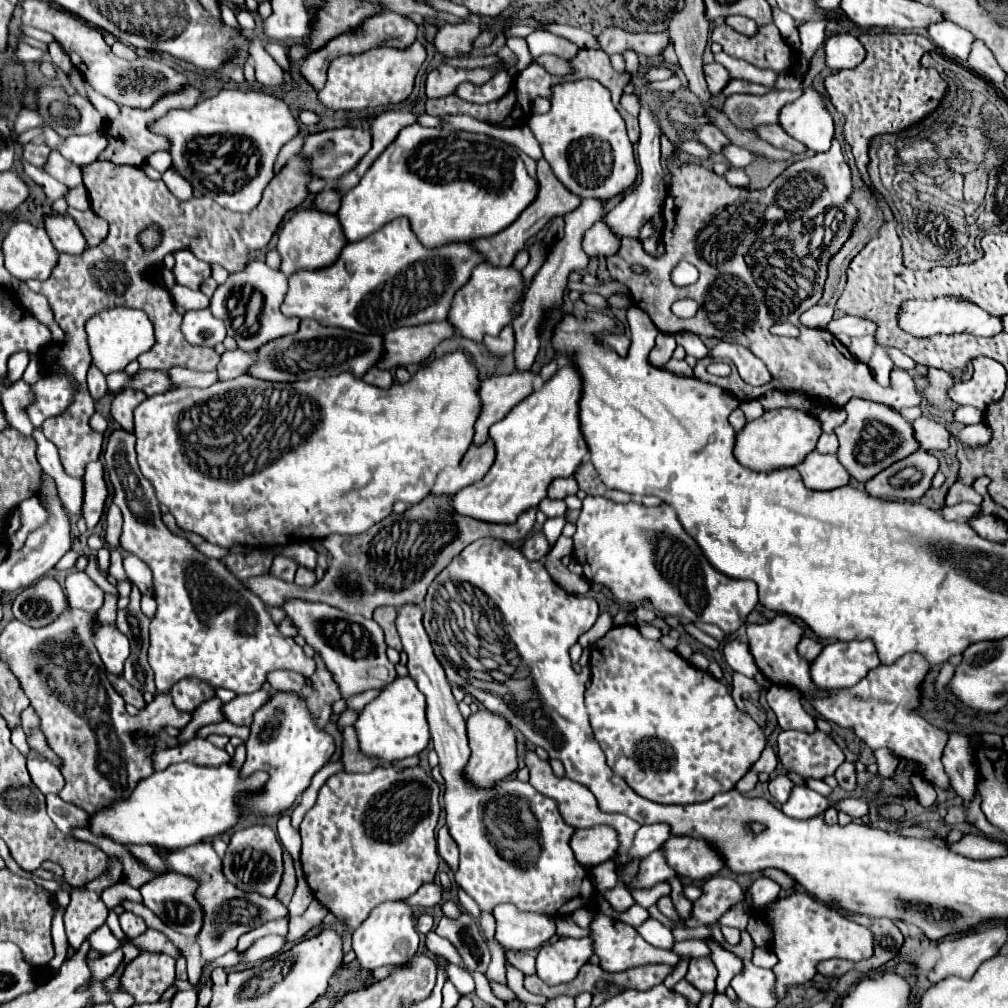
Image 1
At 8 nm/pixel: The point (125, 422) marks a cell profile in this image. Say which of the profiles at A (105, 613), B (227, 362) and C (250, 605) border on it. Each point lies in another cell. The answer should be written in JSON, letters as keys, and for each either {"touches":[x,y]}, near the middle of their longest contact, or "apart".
{"A":"apart","B":"apart","C":{"touches":[126,430]}}

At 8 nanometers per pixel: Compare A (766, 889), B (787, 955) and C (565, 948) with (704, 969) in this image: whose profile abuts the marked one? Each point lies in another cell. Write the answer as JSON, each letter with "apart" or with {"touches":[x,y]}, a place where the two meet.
{"A":"apart","B":"apart","C":"apart"}

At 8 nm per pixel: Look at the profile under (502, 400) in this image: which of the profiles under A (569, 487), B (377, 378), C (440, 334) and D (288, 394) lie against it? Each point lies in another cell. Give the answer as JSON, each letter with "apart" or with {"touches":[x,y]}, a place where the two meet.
{"A":"apart","B":"apart","C":"apart","D":{"touches":[480,410]}}

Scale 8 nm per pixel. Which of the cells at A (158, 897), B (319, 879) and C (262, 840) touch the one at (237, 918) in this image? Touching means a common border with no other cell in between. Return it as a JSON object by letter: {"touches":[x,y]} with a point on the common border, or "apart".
{"A":{"touches":[194,895]},"B":"apart","C":{"touches":[239,887]}}

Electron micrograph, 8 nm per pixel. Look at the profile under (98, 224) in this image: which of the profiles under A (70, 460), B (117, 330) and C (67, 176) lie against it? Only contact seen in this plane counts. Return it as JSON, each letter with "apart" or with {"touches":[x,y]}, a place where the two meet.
{"A":{"touches":[108,226]},"B":"apart","C":"apart"}

